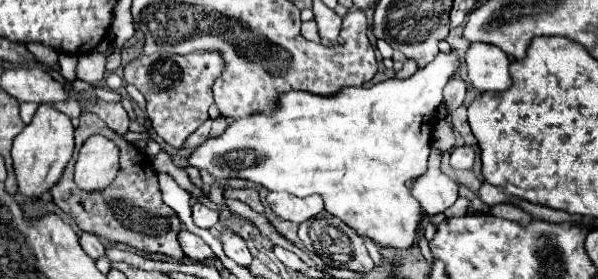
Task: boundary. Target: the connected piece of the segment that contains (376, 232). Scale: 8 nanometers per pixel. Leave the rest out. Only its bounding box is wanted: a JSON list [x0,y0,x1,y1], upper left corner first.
[187,51,459,249]

